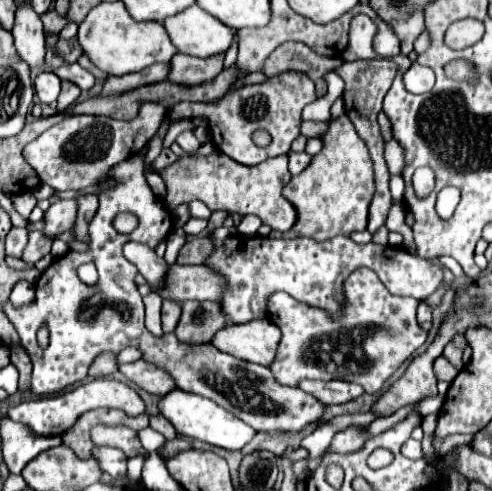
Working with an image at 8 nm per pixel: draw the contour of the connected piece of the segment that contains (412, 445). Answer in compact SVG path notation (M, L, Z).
M410 438L410 440L402 446L402 454L404 454L406 458L422 458L422 444Z

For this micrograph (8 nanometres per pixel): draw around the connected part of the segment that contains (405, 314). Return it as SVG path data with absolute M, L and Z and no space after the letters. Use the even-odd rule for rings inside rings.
M358 268L346 280L346 314L342 320L334 322L328 314L320 308L312 308L308 304L296 302L292 296L284 292L272 294L268 300L268 318L282 330L282 342L276 356L274 366L270 368L276 374L278 382L288 386L296 386L300 378L314 378L314 380L346 380L360 384L368 394L376 394L382 390L386 380L426 342L428 334L416 322L416 306L414 298L394 296L380 284L378 276L368 268Z

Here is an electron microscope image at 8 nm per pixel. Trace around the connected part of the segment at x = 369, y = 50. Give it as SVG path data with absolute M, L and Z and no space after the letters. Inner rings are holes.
M360 14L352 20L350 24L350 42L348 42L348 50L342 54L342 58L346 62L352 60L360 60L360 58L378 58L378 54L374 52L374 36L377 27L372 18L368 18L366 14Z

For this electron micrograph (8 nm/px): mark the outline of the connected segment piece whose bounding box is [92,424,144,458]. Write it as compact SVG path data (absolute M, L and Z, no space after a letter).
M122 424L116 428L94 428L92 440L96 442L96 446L114 446L114 448L124 450L128 458L136 454L144 454L144 448L138 440L138 432Z

